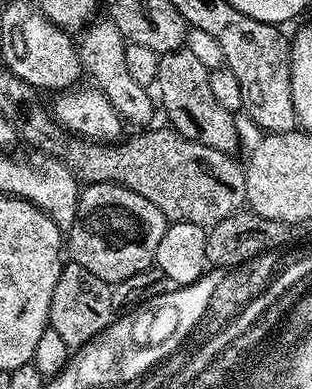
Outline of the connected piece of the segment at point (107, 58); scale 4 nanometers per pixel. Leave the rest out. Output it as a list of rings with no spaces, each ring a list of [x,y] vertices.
[[[108,19],[94,20],[80,34],[79,52],[81,65],[86,74],[93,76],[92,84],[101,90],[103,96],[115,107],[115,111],[121,117],[122,122],[129,121],[133,127],[149,127],[154,124],[153,105],[155,109],[155,97],[149,94],[150,90],[144,85],[135,83],[127,68],[127,55],[125,54],[125,37],[115,27],[115,23]]]

